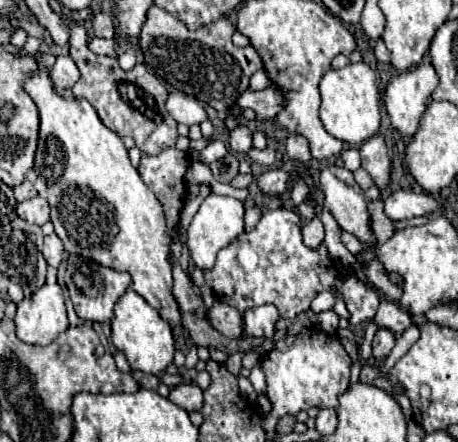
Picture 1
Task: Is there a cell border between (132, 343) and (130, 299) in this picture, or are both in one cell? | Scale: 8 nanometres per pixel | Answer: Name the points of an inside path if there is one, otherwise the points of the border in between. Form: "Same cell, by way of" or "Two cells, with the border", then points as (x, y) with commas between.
Same cell, by way of (139, 347)

